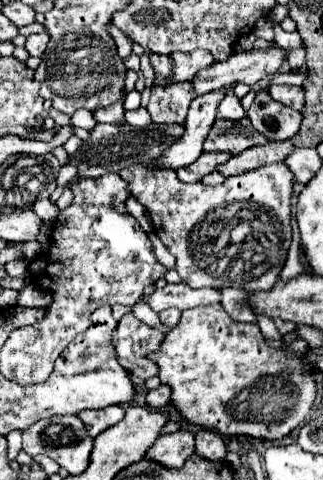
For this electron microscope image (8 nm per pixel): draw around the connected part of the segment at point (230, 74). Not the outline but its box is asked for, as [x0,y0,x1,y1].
[190,46,286,96]

